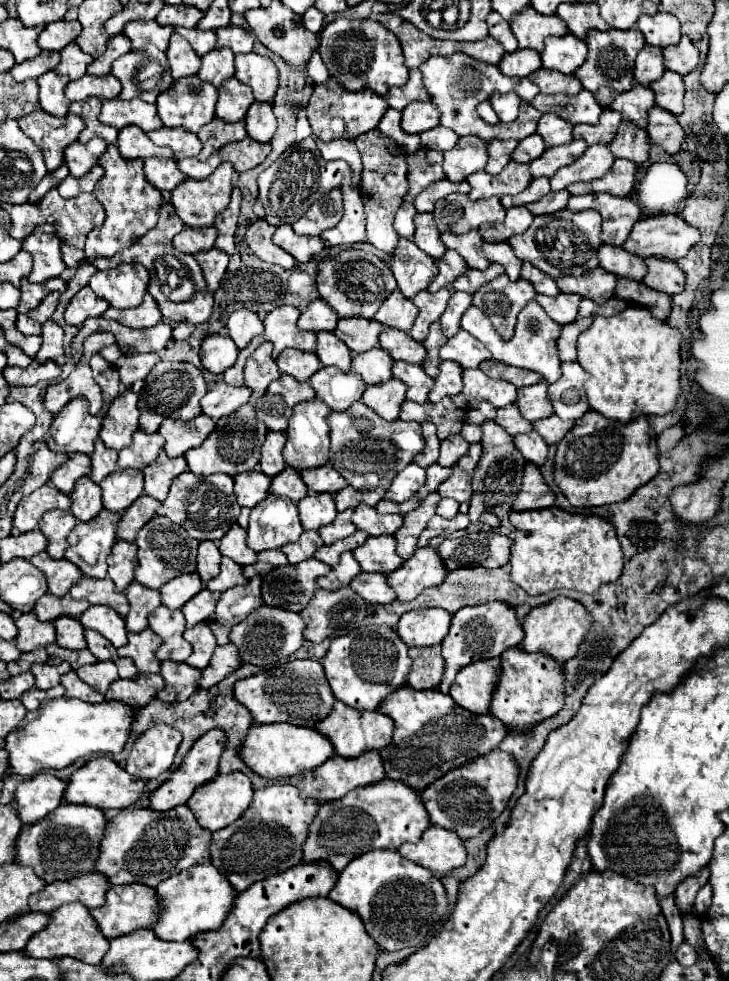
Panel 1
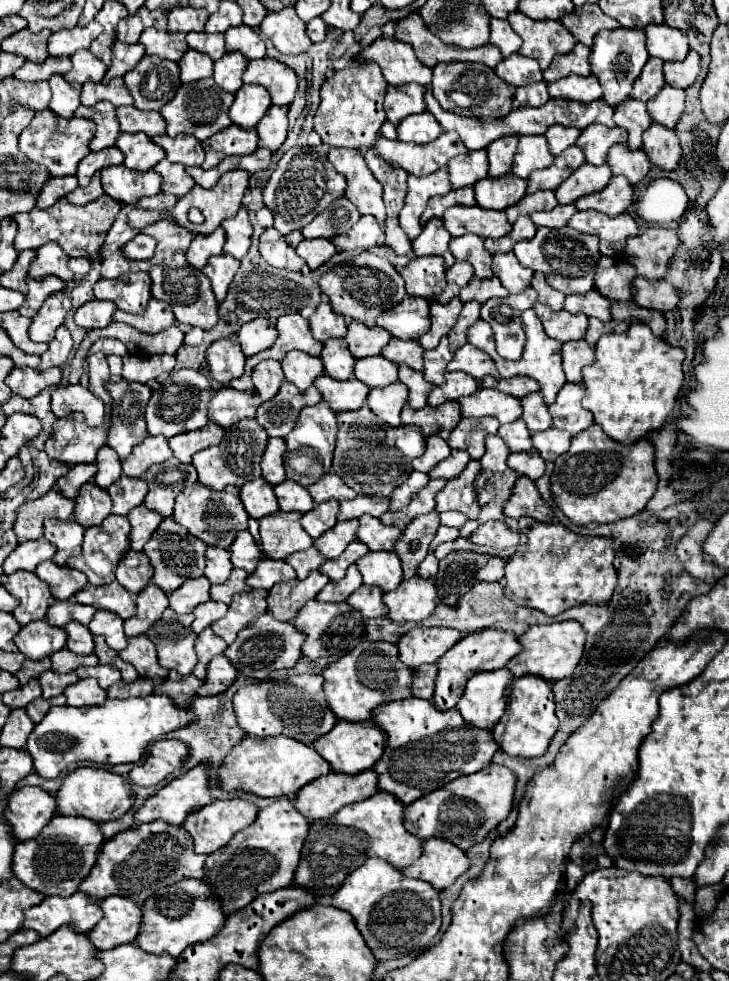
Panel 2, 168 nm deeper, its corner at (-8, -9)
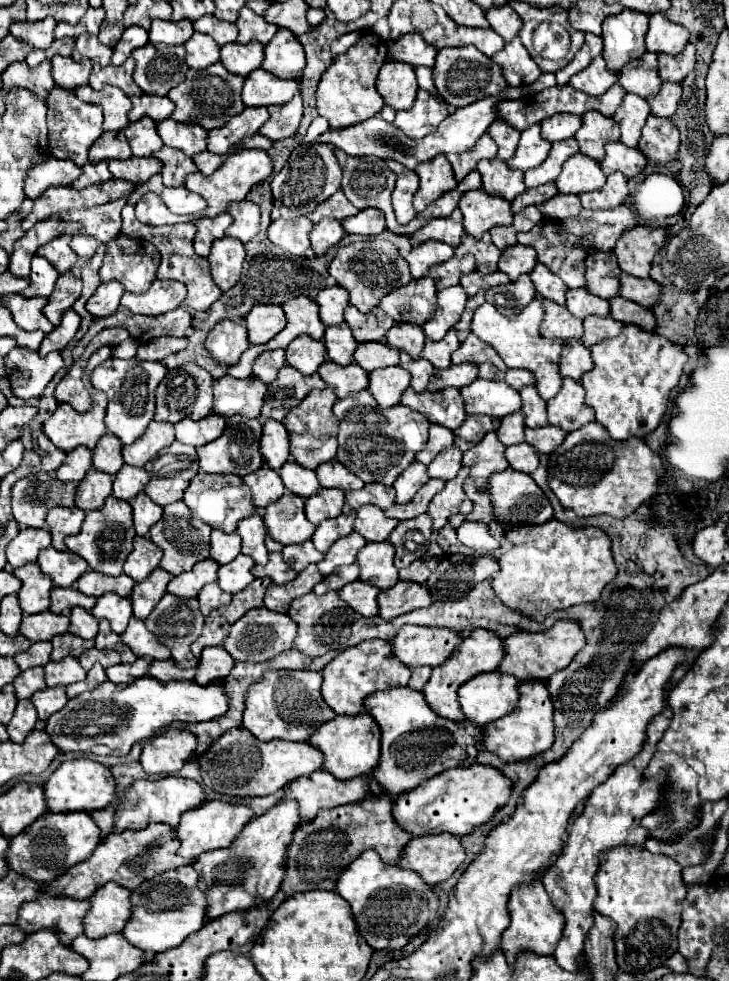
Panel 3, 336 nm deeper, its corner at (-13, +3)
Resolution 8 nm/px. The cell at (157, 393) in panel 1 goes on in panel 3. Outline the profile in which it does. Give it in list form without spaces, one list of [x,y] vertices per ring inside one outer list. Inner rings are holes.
[[[184,363],[166,373],[156,389],[156,421],[178,423],[180,419],[204,419],[212,413],[212,383],[214,379],[206,369],[196,363]]]

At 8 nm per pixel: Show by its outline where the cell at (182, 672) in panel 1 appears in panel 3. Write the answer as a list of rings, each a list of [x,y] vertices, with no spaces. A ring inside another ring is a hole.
[[[166,659],[166,661],[154,661],[154,665],[150,667],[148,675],[158,679],[158,681],[180,681],[180,679],[192,681],[194,675],[196,675],[196,667],[182,669],[172,659]]]

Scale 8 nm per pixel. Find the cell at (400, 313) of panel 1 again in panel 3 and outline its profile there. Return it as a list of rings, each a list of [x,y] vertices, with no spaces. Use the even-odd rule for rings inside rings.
[[[430,277],[412,279],[406,287],[388,293],[380,305],[394,321],[424,325],[436,311],[436,289]]]

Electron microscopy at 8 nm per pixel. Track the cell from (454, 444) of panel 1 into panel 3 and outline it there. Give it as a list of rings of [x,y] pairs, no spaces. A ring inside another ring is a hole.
[[[454,445],[444,449],[444,451],[440,451],[432,459],[432,463],[428,465],[428,475],[436,477],[436,479],[442,479],[442,481],[452,479],[462,469],[462,455],[464,453]]]

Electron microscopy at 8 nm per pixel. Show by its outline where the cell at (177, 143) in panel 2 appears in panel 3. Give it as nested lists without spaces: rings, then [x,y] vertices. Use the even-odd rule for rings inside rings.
[[[166,119],[158,123],[158,133],[164,145],[182,149],[186,155],[196,155],[206,151],[206,135],[208,131],[194,123],[178,123],[174,119]]]

